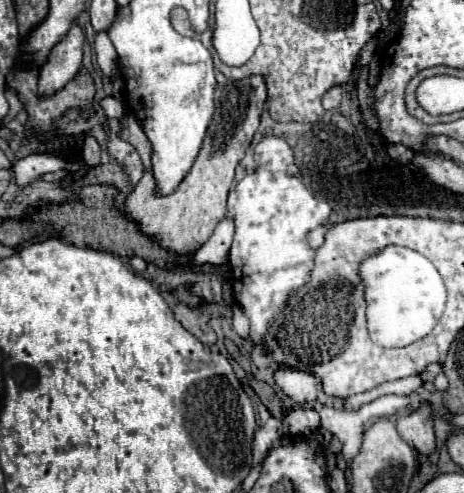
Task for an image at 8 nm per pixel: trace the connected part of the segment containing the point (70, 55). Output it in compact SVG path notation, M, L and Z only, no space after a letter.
M73 25L67 37L55 45L47 63L39 71L39 83L37 83L39 97L51 97L75 77L83 59L83 43L85 35L81 27Z

